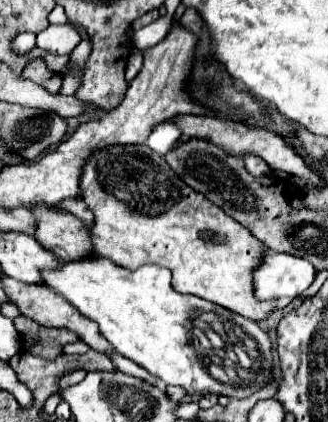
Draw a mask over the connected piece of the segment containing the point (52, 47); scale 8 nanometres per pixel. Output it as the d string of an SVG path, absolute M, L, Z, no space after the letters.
M71 23L49 25L45 31L37 35L37 47L53 55L71 55L71 51L79 45L79 41L81 35Z

